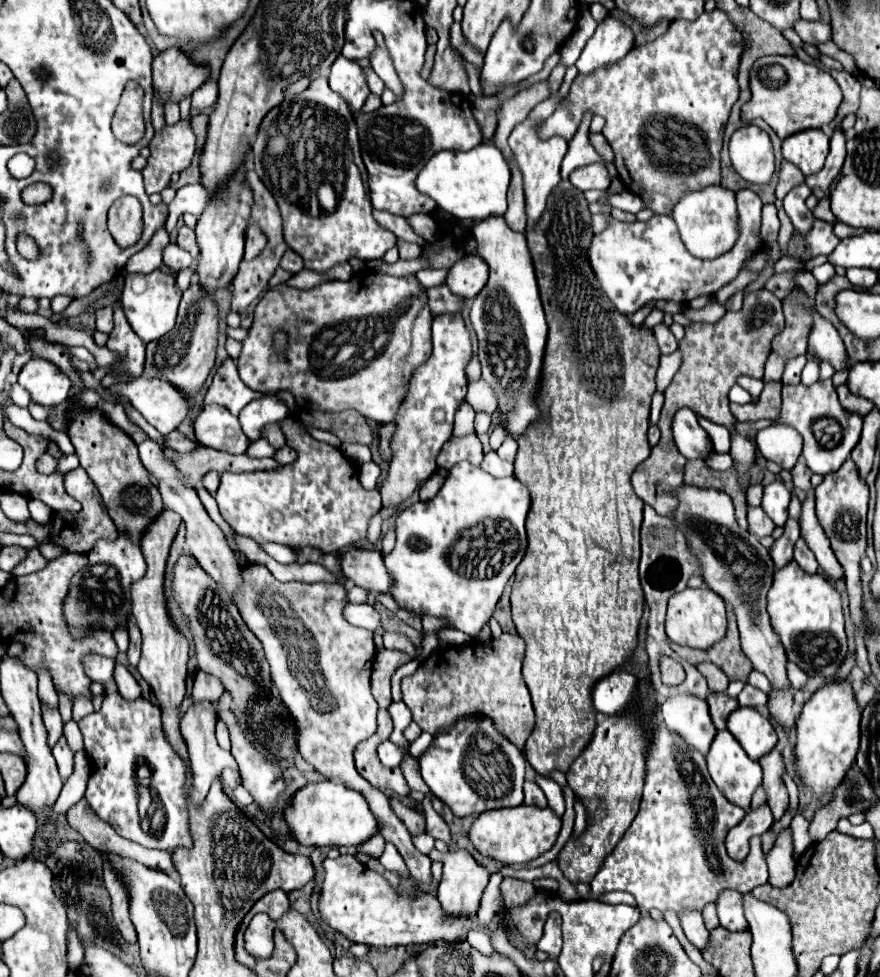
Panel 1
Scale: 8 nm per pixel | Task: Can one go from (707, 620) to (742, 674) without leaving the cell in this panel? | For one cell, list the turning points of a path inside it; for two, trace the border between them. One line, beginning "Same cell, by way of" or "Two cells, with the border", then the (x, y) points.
Two cells, with the border (670, 641), (697, 650), (710, 649), (710, 647), (713, 647), (725, 637), (727, 631), (727, 607)

